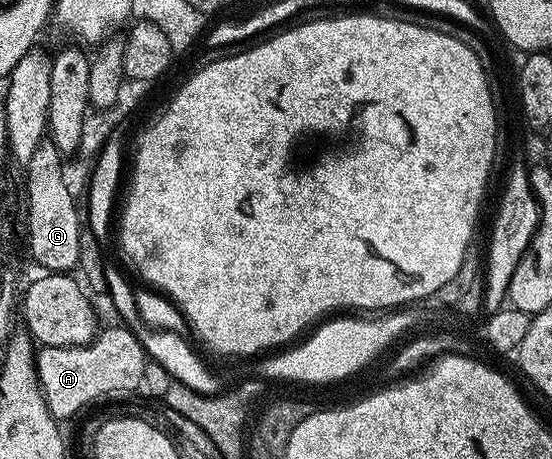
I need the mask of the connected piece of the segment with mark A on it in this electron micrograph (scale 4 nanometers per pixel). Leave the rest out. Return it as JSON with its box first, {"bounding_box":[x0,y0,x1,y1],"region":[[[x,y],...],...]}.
{"bounding_box":[36,326,147,422],"region":[[[126,326],[103,327],[98,335],[89,344],[80,346],[45,346],[39,347],[36,352],[38,362],[38,381],[44,394],[44,402],[55,420],[65,422],[69,416],[77,414],[81,408],[102,400],[105,396],[114,396],[117,392],[133,393],[140,386],[140,378],[144,378],[144,366],[147,362],[145,349],[137,335]]]}

